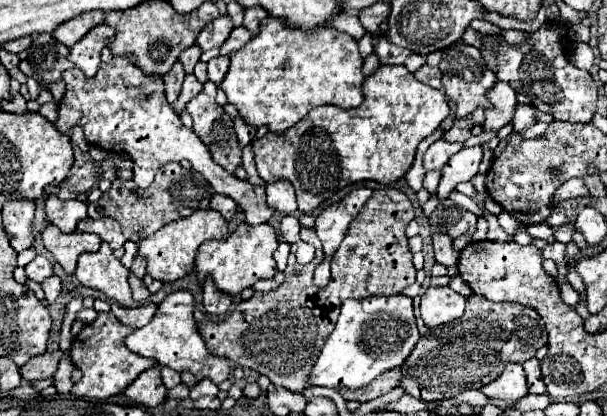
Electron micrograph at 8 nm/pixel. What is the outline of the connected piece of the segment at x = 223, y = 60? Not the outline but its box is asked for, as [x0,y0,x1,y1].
[208,56,230,84]

